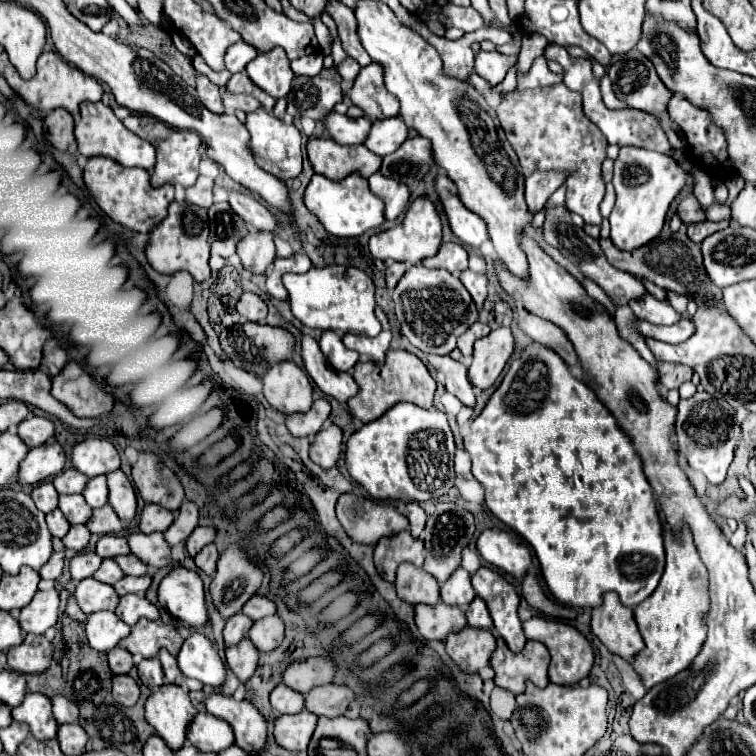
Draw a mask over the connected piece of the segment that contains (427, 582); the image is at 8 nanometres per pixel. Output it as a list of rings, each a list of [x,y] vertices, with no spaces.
[[[410,562],[398,566],[396,592],[408,604],[438,604],[440,592],[434,576],[426,574],[424,568],[418,568]]]

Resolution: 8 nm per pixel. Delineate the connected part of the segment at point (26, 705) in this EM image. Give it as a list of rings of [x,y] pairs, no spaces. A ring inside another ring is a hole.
[[[28,692],[16,708],[12,708],[12,718],[16,722],[24,722],[30,726],[30,734],[36,740],[52,740],[56,738],[58,724],[54,722],[52,716],[52,706],[50,698],[44,694]]]

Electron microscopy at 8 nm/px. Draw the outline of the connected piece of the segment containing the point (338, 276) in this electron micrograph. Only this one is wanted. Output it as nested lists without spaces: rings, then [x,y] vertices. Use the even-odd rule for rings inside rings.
[[[352,266],[310,268],[304,274],[284,274],[284,286],[290,294],[292,314],[308,328],[336,330],[338,334],[376,336],[382,326],[374,316],[374,284],[368,274]]]

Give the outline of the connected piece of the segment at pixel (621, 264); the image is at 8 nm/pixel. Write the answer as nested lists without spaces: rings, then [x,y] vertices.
[[[682,226],[678,232],[662,232],[650,244],[640,246],[630,252],[616,248],[612,244],[612,240],[600,240],[600,248],[612,266],[616,266],[618,270],[630,272],[640,280],[648,280],[648,282],[664,288],[666,292],[678,292],[696,302],[714,302],[714,304],[722,302],[722,290],[716,288],[712,284],[712,280],[708,278],[706,268],[702,264],[700,244],[696,244],[688,238],[686,226]]]

